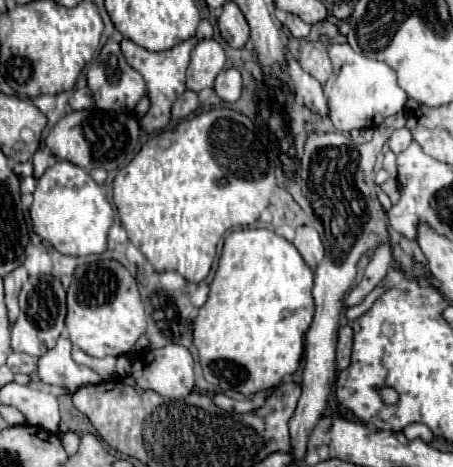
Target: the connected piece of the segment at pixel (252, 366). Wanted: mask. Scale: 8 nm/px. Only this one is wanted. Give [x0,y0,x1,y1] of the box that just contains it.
[194,228,314,396]

